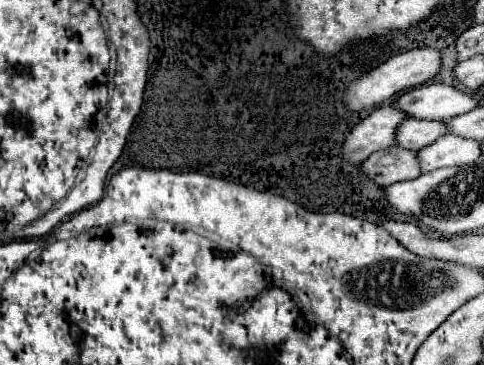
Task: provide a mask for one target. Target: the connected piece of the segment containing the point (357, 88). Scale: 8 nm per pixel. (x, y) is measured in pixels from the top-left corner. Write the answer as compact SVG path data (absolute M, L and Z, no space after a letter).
M420 47L420 49L412 49L412 51L406 51L406 53L394 55L386 63L378 65L376 69L372 69L364 77L360 77L360 81L352 83L346 89L346 101L348 101L352 111L362 111L370 105L378 105L378 103L390 99L392 95L396 95L404 89L432 81L440 73L440 69L442 69L442 51L434 49L434 47Z

